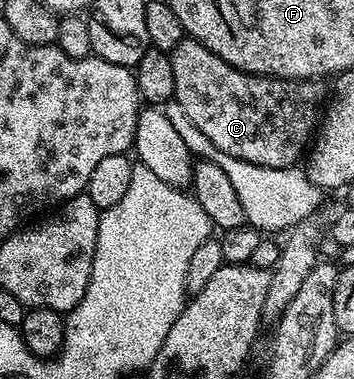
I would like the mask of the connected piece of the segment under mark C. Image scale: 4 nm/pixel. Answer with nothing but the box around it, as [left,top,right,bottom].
[169,39,325,169]

